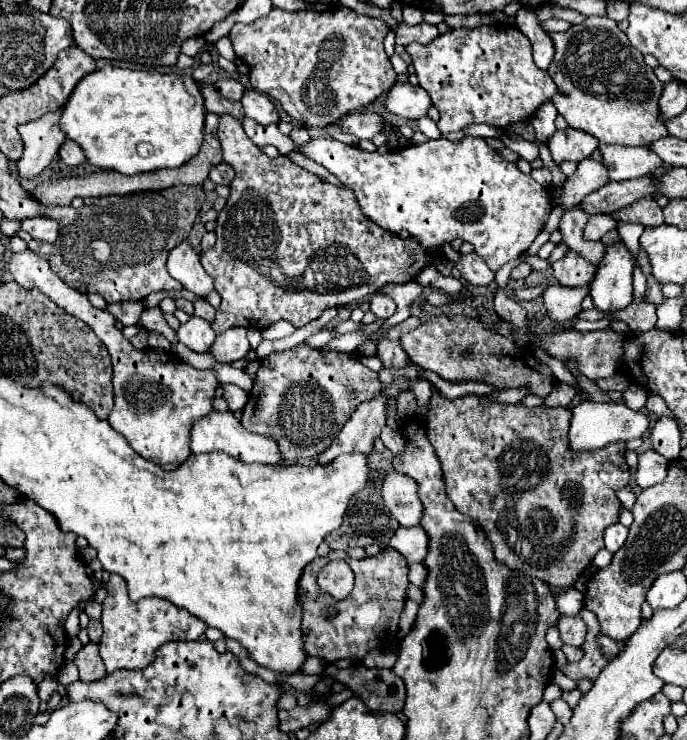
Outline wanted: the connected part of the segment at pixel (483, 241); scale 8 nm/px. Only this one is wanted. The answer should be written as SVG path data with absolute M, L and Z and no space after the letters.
M322 137L310 139L298 151L324 165L340 183L350 187L356 193L362 213L382 229L392 233L404 229L430 251L440 251L442 243L456 237L470 241L492 271L498 271L504 263L526 253L552 211L550 189L522 173L514 163L504 161L482 137L464 137L460 141L438 139L424 145L406 145L400 151L390 151L386 155L380 155L378 151L368 153L332 137Z

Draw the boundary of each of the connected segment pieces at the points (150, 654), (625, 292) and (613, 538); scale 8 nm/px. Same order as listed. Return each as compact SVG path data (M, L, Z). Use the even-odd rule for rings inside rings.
M110 575L106 589L110 595L102 603L104 635L100 639L100 657L104 659L108 673L116 669L142 669L154 661L154 653L162 643L196 641L208 629L208 625L204 625L198 617L162 597L146 597L134 603L126 593L124 579L118 575Z
M626 245L606 247L606 259L590 285L590 297L598 311L614 313L632 303L632 269L634 261Z
M614 523L614 525L606 527L606 531L604 531L606 549L608 549L610 553L616 553L616 551L624 545L626 537L628 537L628 527L624 527L622 523Z

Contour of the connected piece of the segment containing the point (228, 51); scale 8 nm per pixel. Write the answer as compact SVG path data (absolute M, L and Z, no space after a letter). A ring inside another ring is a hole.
M222 37L218 43L216 43L216 49L222 57L226 57L228 61L236 61L236 55L234 55L234 49L230 45L230 39L228 37Z

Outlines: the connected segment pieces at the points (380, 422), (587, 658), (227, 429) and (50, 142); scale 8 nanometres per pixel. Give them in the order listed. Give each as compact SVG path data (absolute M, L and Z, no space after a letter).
M380 393L374 399L368 399L358 405L354 415L348 419L348 423L342 427L342 431L336 435L334 443L318 455L318 463L330 463L334 457L350 451L372 451L372 439L380 435L382 427L386 425L388 417L388 399L390 395Z
M582 607L580 611L580 617L584 619L586 627L588 627L588 633L586 633L586 641L582 645L584 649L584 657L578 661L578 663L568 663L564 667L560 667L560 671L570 677L570 679L582 679L582 677L588 677L588 679L596 679L598 673L606 667L606 663L610 663L604 655L604 651L600 649L598 645L598 619L592 611L588 611L586 607Z
M212 411L210 415L198 419L192 427L192 453L210 453L210 451L222 451L230 455L232 459L238 459L242 463L264 463L264 465L278 465L282 455L278 451L278 441L270 439L266 435L254 435L242 427L242 423L228 411Z
M62 107L20 127L20 135L24 139L24 155L18 161L20 175L38 175L52 159L58 157L58 147L66 139L66 133L60 129L60 117Z

